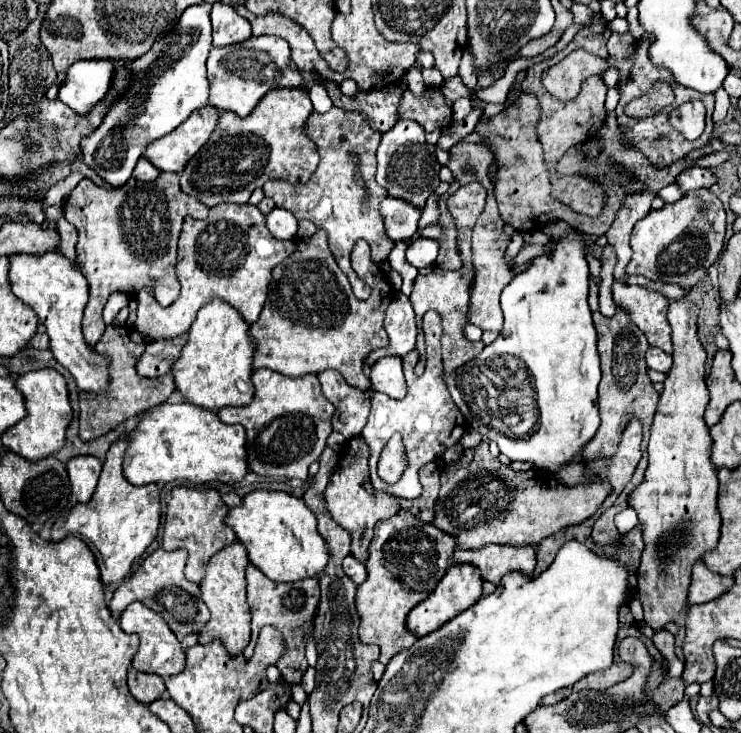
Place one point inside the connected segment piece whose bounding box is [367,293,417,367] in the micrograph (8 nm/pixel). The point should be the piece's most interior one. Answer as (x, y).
(400, 322)

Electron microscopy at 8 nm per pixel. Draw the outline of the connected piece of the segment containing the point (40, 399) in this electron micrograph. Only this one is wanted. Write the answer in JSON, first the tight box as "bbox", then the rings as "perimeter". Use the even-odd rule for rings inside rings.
{"bbox":[1,369,71,461],"perimeter":[[[37,369],[37,371],[29,371],[29,373],[19,375],[15,385],[23,395],[27,415],[19,423],[9,427],[1,435],[1,441],[9,451],[13,451],[29,461],[49,457],[51,453],[59,451],[65,445],[65,429],[71,421],[67,383],[65,383],[63,375],[55,369]]]}

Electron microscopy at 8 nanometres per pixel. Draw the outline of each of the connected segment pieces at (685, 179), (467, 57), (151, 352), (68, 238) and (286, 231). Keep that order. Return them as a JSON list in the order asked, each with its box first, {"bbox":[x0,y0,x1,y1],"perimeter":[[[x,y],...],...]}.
[{"bbox":[677,167,717,193],"perimeter":[[[691,167],[677,177],[677,183],[687,193],[687,191],[693,191],[693,189],[711,189],[717,183],[717,179],[705,167]]]},{"bbox":[458,45,477,91],"perimeter":[[[469,45],[463,51],[458,74],[461,76],[463,83],[473,91],[477,87],[477,71],[474,68],[474,59],[471,55]]]},{"bbox":[137,335,187,377],"perimeter":[[[187,335],[175,337],[175,339],[159,339],[153,343],[147,343],[145,353],[137,361],[137,373],[141,377],[157,377],[171,371],[171,365],[177,361]]]},{"bbox":[56,217,78,261],"perimeter":[[[63,217],[58,220],[56,229],[60,236],[58,244],[59,251],[67,258],[75,261],[75,246],[78,241],[77,229]]]},{"bbox":[267,209,297,239],"perimeter":[[[273,209],[267,217],[267,227],[275,235],[275,239],[295,239],[297,237],[297,219],[289,211]]]}]

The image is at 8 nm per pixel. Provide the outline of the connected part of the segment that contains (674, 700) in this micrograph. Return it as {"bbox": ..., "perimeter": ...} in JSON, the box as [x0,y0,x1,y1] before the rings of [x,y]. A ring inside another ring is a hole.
{"bbox":[647,641,685,713],"perimeter":[[[647,641],[649,647],[649,655],[653,657],[653,669],[651,669],[651,677],[647,681],[647,695],[651,699],[655,699],[655,703],[659,705],[659,709],[665,713],[669,707],[677,705],[679,701],[683,701],[683,691],[685,685],[681,683],[681,677],[673,679],[667,675],[665,669],[661,669],[659,661],[663,659],[661,653],[653,647],[653,643]]]}

